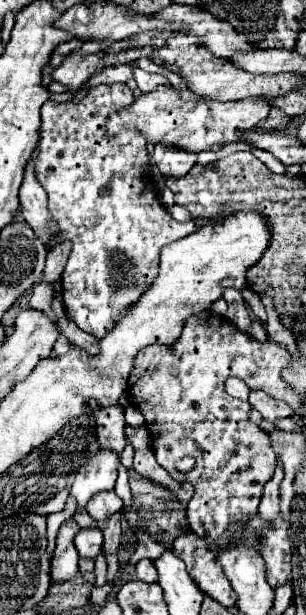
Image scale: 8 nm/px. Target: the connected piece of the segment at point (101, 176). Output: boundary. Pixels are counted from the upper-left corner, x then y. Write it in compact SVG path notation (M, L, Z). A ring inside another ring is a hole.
M114 83L92 87L90 93L78 103L46 101L42 105L42 139L40 157L36 159L36 177L48 193L48 211L58 227L58 235L50 243L52 247L60 245L66 239L74 243L62 273L64 309L66 315L82 331L94 337L102 337L102 333L108 333L108 329L112 329L112 321L120 315L120 309L136 301L136 297L140 297L140 293L148 289L152 277L156 277L158 273L160 249L196 231L194 221L178 223L170 217L170 213L160 203L152 179L142 175L142 165L148 163L148 151L144 139L138 133L132 133L132 129L128 129L126 137L124 133L120 133L120 137L116 137L116 141L108 145L104 121L108 119L108 113L112 113L112 109L120 109L120 105L128 105L128 101L134 101L132 91L124 83ZM102 187L108 187L110 191L102 195Z

